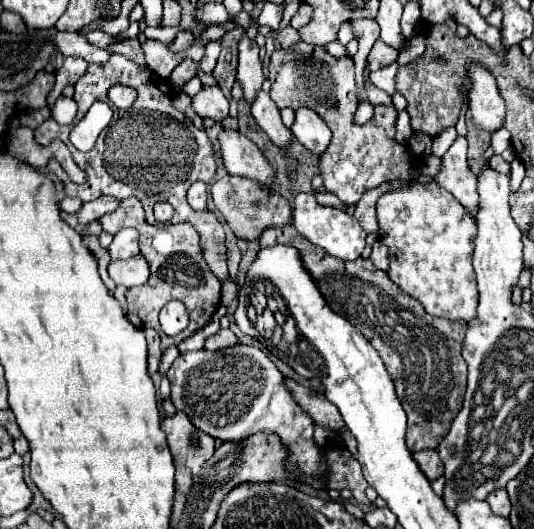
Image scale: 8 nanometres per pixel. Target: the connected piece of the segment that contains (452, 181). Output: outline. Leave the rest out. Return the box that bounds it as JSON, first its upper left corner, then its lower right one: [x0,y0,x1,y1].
[433,136,477,216]

